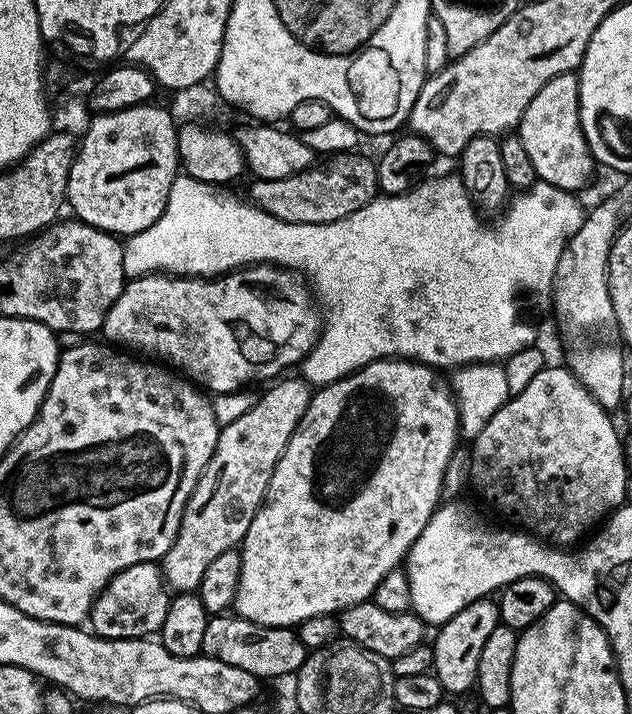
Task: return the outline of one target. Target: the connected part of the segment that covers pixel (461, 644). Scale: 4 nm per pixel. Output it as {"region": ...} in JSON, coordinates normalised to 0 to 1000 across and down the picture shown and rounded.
{"region":[[[767,838],[744,843],[718,866],[712,866],[704,874],[695,875],[690,896],[684,903],[684,934],[687,945],[693,950],[696,962],[704,971],[734,969],[753,957],[756,944],[756,922],[763,922],[763,905],[769,905],[769,894],[782,888],[782,882],[791,873],[791,847],[783,839]]]}

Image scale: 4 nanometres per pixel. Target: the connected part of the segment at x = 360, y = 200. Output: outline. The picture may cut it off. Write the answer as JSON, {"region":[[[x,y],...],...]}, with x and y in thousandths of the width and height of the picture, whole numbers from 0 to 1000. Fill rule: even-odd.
{"region":[[[568,211],[527,217],[511,230],[502,227],[472,244],[459,244],[438,252],[397,254],[391,279],[405,290],[421,294],[446,311],[467,314],[521,314],[535,311],[595,279],[601,269],[597,225],[582,218],[568,218]]]}

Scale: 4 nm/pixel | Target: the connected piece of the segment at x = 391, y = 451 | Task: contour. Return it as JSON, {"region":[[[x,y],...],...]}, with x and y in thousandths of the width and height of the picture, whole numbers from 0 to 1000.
{"region":[[[609,501],[581,510],[552,527],[543,527],[535,535],[511,539],[495,553],[484,580],[472,591],[446,641],[437,650],[418,703],[402,720],[396,742],[389,742],[386,749],[380,773],[380,808],[370,842],[372,861],[418,880],[462,880],[498,863],[536,860],[566,843],[587,840],[598,815],[604,815],[611,804],[628,800],[641,789],[661,748],[668,748],[674,731],[680,731],[684,718],[698,704],[701,665],[706,664],[707,648],[712,647],[715,634],[725,626],[728,577],[722,573],[722,557],[715,552],[710,534],[704,528],[701,532],[696,527],[701,525],[691,517],[650,501]]]}

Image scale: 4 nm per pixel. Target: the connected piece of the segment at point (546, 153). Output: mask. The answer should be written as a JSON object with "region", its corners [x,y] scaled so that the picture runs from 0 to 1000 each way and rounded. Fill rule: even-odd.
{"region":[[[911,101],[883,104],[845,132],[839,148],[826,160],[820,189],[853,251],[897,269],[916,270],[946,239],[918,169],[918,108]]]}

